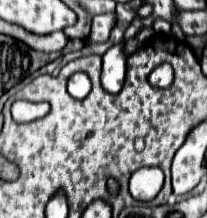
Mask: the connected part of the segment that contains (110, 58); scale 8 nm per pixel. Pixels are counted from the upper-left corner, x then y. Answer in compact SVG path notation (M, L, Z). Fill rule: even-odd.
M124 42L112 46L102 56L102 88L110 94L118 94L126 76L126 56L122 52Z

